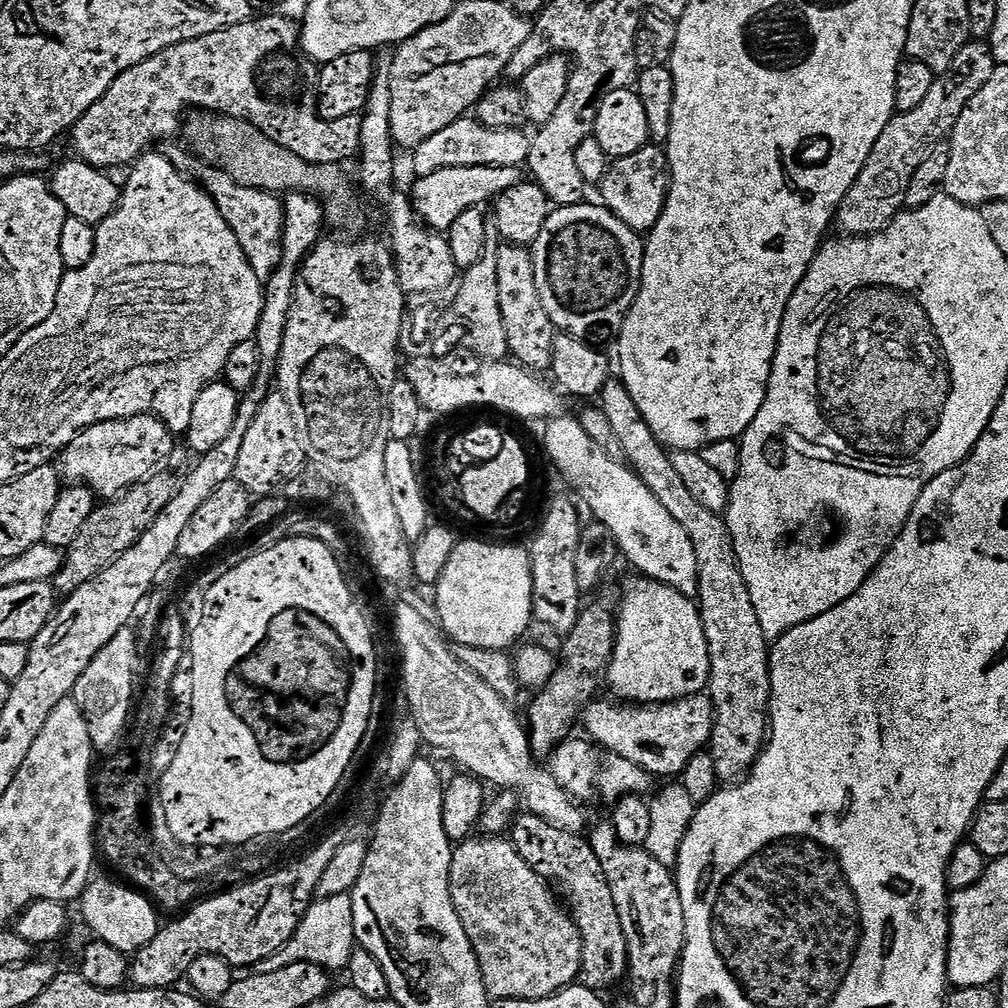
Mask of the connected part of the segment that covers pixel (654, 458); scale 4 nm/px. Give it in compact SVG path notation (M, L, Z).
M610 378L606 382L599 394L598 406L610 421L610 430L614 430L614 438L618 438L628 466L650 486L650 494L666 506L674 522L678 522L678 526L690 534L690 542L694 542L700 587L698 607L710 654L706 694L716 711L710 753L720 782L739 781L752 771L770 732L772 661L770 641L762 630L762 622L758 622L758 610L754 610L746 578L742 578L727 519L721 513L706 510L706 506L690 494L686 482L682 482L674 470L669 449L652 433L646 418L642 418L642 410L638 410L623 380Z

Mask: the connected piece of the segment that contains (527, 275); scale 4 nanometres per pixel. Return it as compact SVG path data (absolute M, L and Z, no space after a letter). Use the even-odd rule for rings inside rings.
M504 242L499 245L497 258L499 301L506 337L509 338L509 353L514 357L515 363L533 373L543 373L540 372L543 368L544 371L551 369L558 330L550 314L546 314L546 306L542 306L542 297L538 295L532 253L527 247Z

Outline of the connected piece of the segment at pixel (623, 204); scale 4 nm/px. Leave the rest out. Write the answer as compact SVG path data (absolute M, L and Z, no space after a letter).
M649 143L638 154L621 156L611 161L608 172L598 185L599 199L626 226L635 232L647 234L662 218L662 212L668 201L668 191L672 185L672 167L668 153L661 145Z

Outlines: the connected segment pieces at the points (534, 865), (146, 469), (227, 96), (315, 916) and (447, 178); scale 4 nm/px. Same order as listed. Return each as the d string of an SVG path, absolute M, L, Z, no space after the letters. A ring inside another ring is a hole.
M531 814L517 815L512 821L510 839L518 854L522 854L524 861L544 881L551 882L557 889L560 887L564 891L563 899L566 904L568 899L567 907L572 921L578 926L582 938L579 983L592 992L601 994L607 993L607 988L612 988L615 984L625 983L628 975L626 934L622 930L618 906L614 906L614 894L610 894L602 862L598 862L598 854L594 854L591 843L583 835L558 830Z
M151 414L107 420L82 429L60 453L58 467L69 485L89 488L100 498L115 498L141 484L163 465L172 453L172 440L174 433Z
M279 14L256 19L249 18L220 32L170 46L146 62L123 72L110 86L110 90L106 90L106 94L102 94L102 98L98 98L98 102L94 102L94 106L90 106L90 110L86 110L86 114L82 114L80 121L70 129L72 148L76 151L73 153L101 170L113 170L123 164L131 166L157 142L175 137L172 135L181 131L185 113L191 109L204 109L250 121L278 145L298 154L306 162L343 165L346 160L355 161L360 151L360 121L356 116L337 120L320 117L318 65L302 54L297 21L288 20Z
M336 894L334 898L317 898L313 900L298 930L279 948L274 955L254 965L258 974L274 974L274 970L282 970L282 966L290 966L294 962L310 962L329 970L347 969L351 954L358 948L354 934L354 902L349 894Z
M450 166L419 177L410 191L410 199L420 219L432 231L444 234L466 210L483 209L484 204L491 205L506 190L525 183L526 176L522 173L520 168L510 166Z

